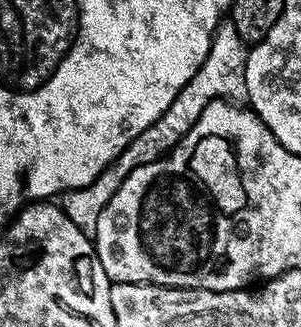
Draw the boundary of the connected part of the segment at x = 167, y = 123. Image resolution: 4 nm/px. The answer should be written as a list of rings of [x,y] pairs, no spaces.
[[[231,19],[221,21],[216,26],[216,34],[212,37],[212,46],[202,63],[202,67],[198,67],[194,79],[190,79],[190,83],[186,83],[186,87],[182,87],[178,91],[174,103],[170,103],[170,107],[166,107],[166,111],[162,111],[159,119],[150,127],[146,127],[146,131],[142,131],[142,135],[138,135],[138,139],[129,143],[116,156],[116,159],[104,168],[102,175],[98,175],[98,179],[94,179],[94,183],[81,189],[68,189],[59,194],[58,204],[60,210],[66,215],[66,219],[70,219],[70,223],[74,223],[74,227],[78,227],[78,231],[82,231],[88,237],[95,238],[98,215],[102,215],[106,203],[110,203],[110,199],[114,199],[114,195],[118,195],[118,187],[122,187],[122,183],[126,183],[130,171],[134,171],[146,163],[154,163],[159,157],[171,151],[183,139],[186,131],[190,131],[190,127],[194,127],[198,115],[202,115],[202,111],[206,111],[206,107],[212,101],[247,102],[246,63],[248,62],[248,51],[249,46],[244,44],[242,35],[238,35],[238,30],[234,28]]]

